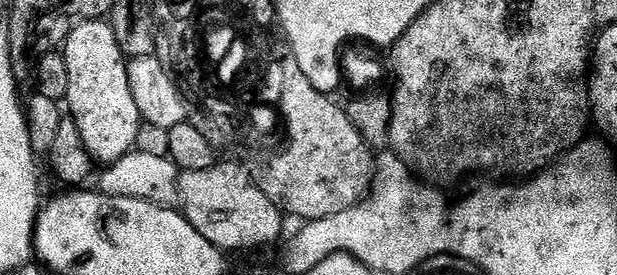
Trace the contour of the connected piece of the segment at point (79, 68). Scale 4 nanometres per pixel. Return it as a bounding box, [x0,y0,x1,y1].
[63,19,143,166]

